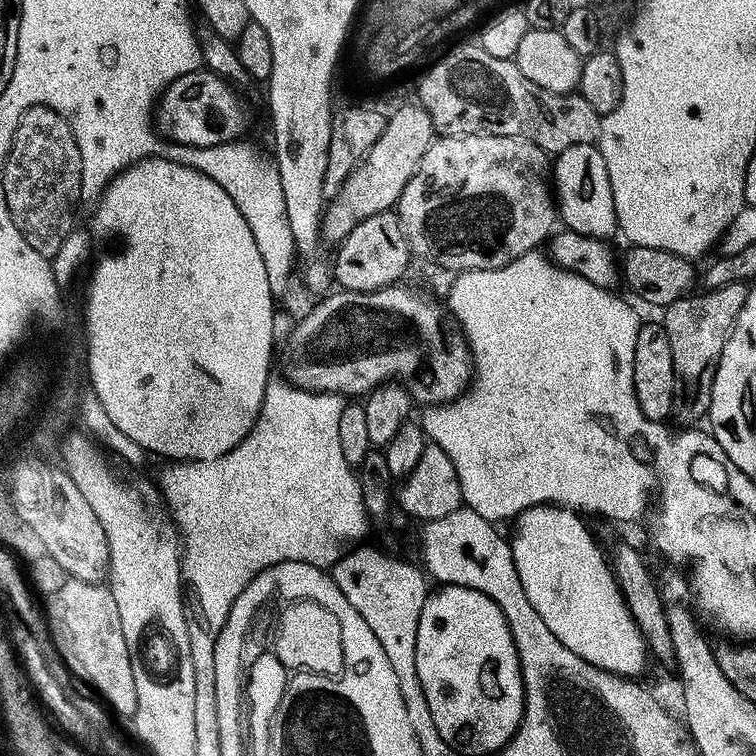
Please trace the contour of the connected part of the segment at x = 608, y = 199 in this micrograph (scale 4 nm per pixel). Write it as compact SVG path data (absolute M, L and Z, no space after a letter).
M596 144L570 146L570 150L558 153L554 160L554 199L558 205L559 219L567 231L593 236L602 241L607 241L608 236L617 235L616 207L610 186L610 174L606 174L606 162Z

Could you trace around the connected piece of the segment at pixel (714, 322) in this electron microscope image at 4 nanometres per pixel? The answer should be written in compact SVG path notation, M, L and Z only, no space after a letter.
M732 282L718 289L703 291L687 297L680 297L663 311L662 323L667 334L670 361L673 364L675 380L683 386L673 390L671 415L680 426L692 426L695 420L703 421L710 410L712 397L712 367L720 359L729 330L745 305L749 287L743 282Z

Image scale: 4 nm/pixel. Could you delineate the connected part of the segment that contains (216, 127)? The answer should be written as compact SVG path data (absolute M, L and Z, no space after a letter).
M197 70L190 74L182 74L168 88L164 89L154 109L154 124L163 139L173 144L185 144L191 148L209 148L219 144L230 144L237 139L236 132L240 132L248 124L248 116L242 109L236 108L237 89L227 84L221 76L216 76L207 70Z

